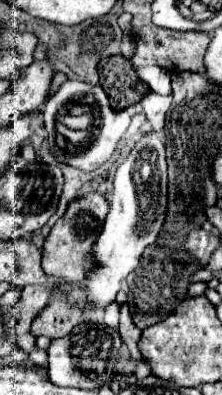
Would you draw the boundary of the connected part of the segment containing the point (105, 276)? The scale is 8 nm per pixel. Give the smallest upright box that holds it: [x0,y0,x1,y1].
[69,132,167,308]

